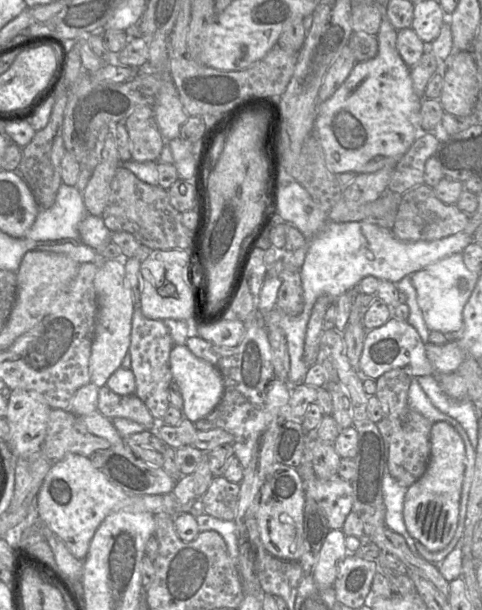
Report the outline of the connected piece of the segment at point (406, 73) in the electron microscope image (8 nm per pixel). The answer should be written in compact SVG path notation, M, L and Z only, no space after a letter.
M384 17L380 25L379 32L376 35L379 44L377 55L368 61L357 62L341 87L328 100L321 103L317 108L314 130L324 150L326 163L334 174L341 174L345 172L355 172L357 174L372 173L386 166L395 166L409 150L422 131L420 129L420 107L422 98L425 97L418 96L414 90L410 75L410 68L403 61L397 49L397 35L398 30L395 29L387 17Z

